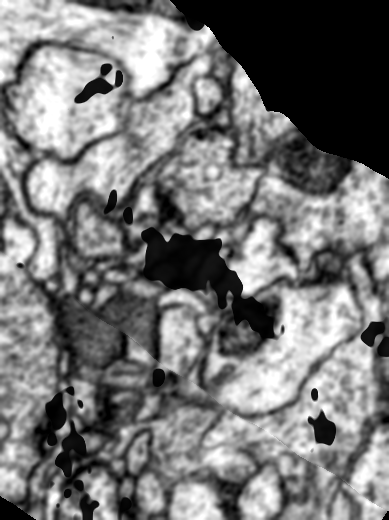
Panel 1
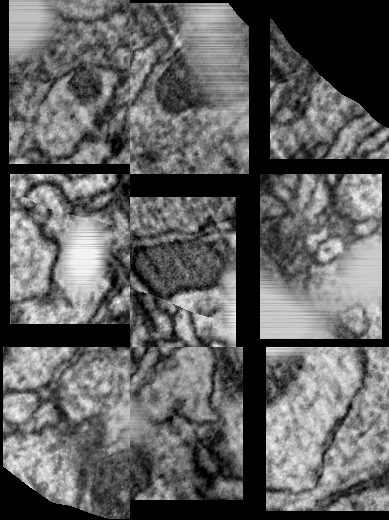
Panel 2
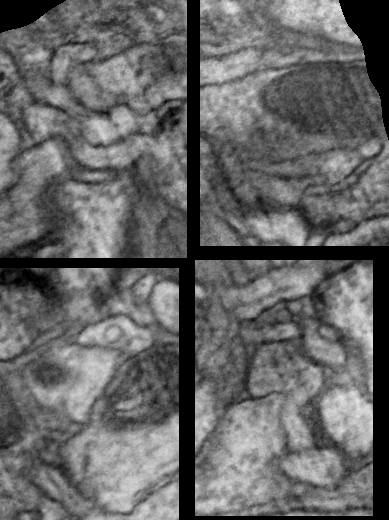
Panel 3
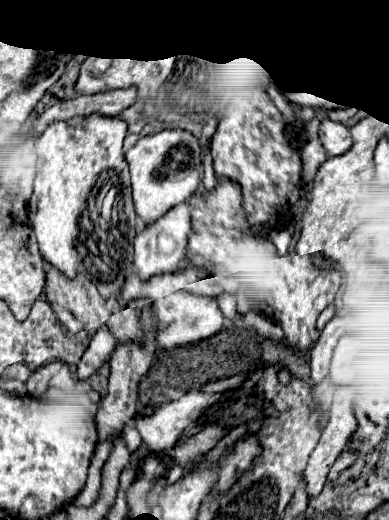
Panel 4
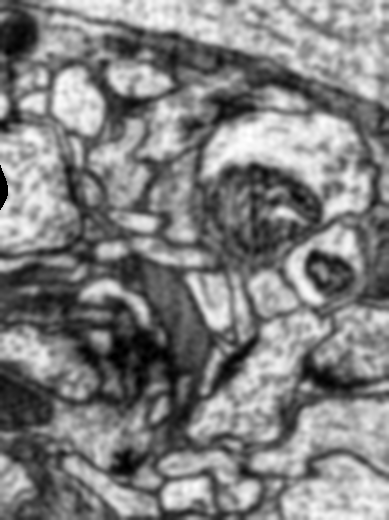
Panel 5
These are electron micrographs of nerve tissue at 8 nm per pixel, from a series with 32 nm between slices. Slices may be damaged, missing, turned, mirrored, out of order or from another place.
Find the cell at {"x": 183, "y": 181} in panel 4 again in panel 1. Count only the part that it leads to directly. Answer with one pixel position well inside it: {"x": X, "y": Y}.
{"x": 259, "y": 259}

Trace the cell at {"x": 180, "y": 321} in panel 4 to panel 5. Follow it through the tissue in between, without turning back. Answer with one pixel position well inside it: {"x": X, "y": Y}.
{"x": 214, "y": 301}

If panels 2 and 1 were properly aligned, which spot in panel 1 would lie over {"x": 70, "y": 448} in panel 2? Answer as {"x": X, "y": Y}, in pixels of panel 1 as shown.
{"x": 259, "y": 127}

